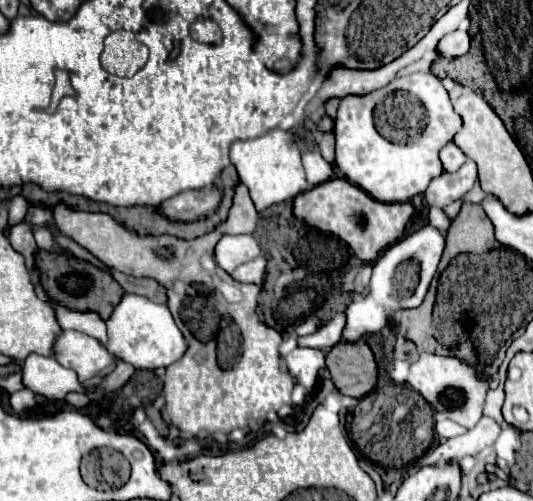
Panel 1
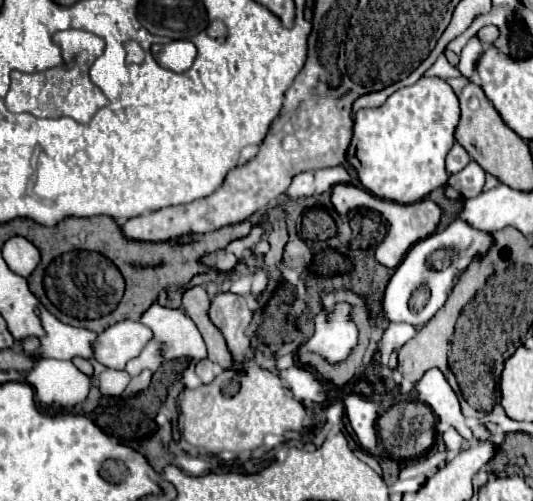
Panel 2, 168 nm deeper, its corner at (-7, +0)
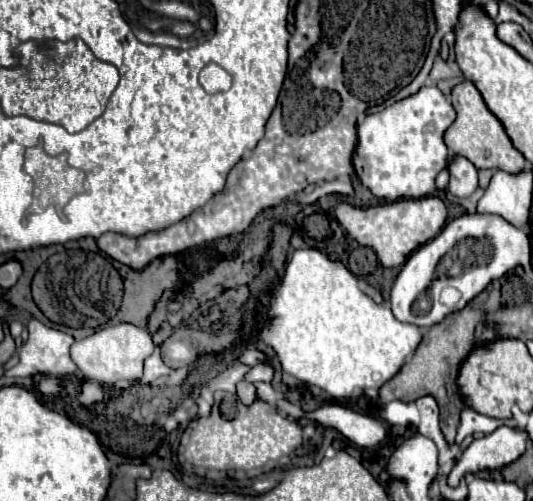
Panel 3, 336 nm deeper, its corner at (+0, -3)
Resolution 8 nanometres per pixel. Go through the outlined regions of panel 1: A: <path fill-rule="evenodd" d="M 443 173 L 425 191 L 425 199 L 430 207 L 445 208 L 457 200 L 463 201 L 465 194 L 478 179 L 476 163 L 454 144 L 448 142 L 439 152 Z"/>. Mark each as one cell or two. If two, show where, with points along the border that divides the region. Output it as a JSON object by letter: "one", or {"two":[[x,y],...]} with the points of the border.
{"A":{"two":[[469,159],[453,172],[443,171]]}}

